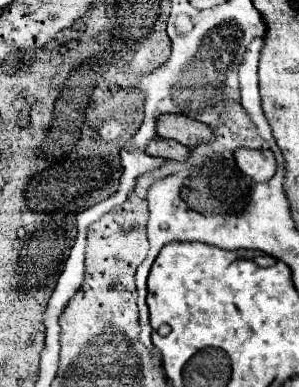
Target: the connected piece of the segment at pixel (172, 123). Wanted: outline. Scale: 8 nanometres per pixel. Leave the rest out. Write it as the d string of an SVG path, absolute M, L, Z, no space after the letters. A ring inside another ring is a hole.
M183 115L159 117L157 135L163 139L173 139L185 147L197 147L199 143L209 143L215 139L209 125Z

